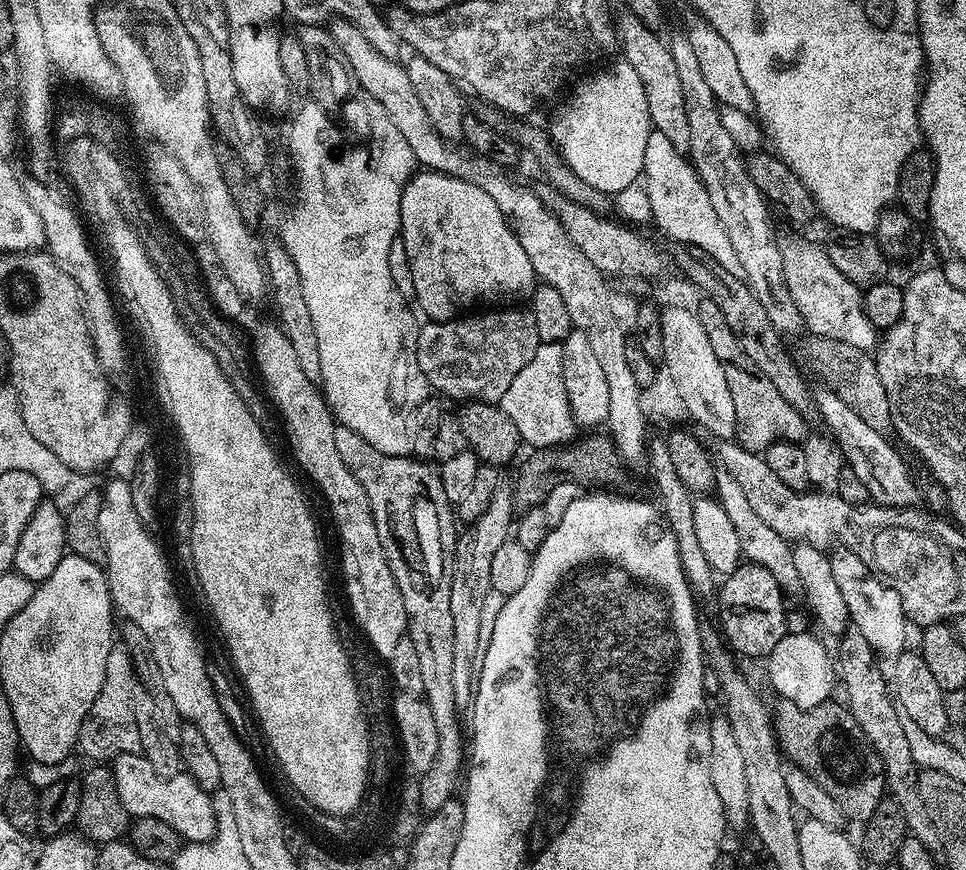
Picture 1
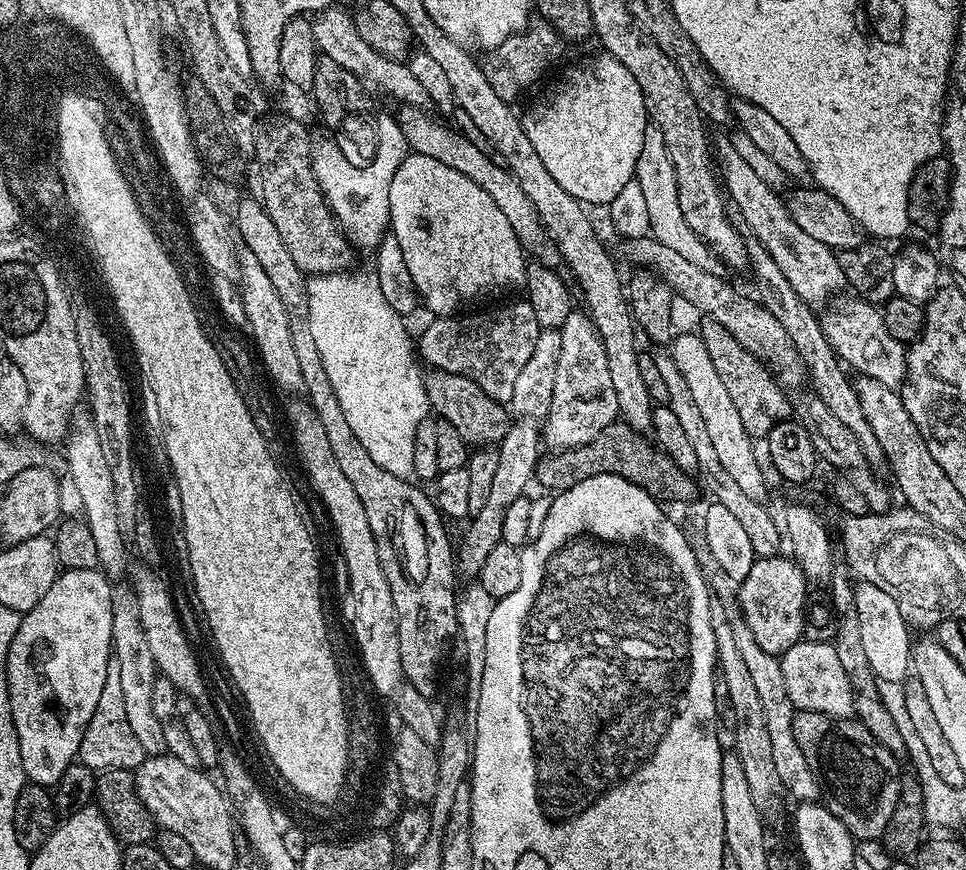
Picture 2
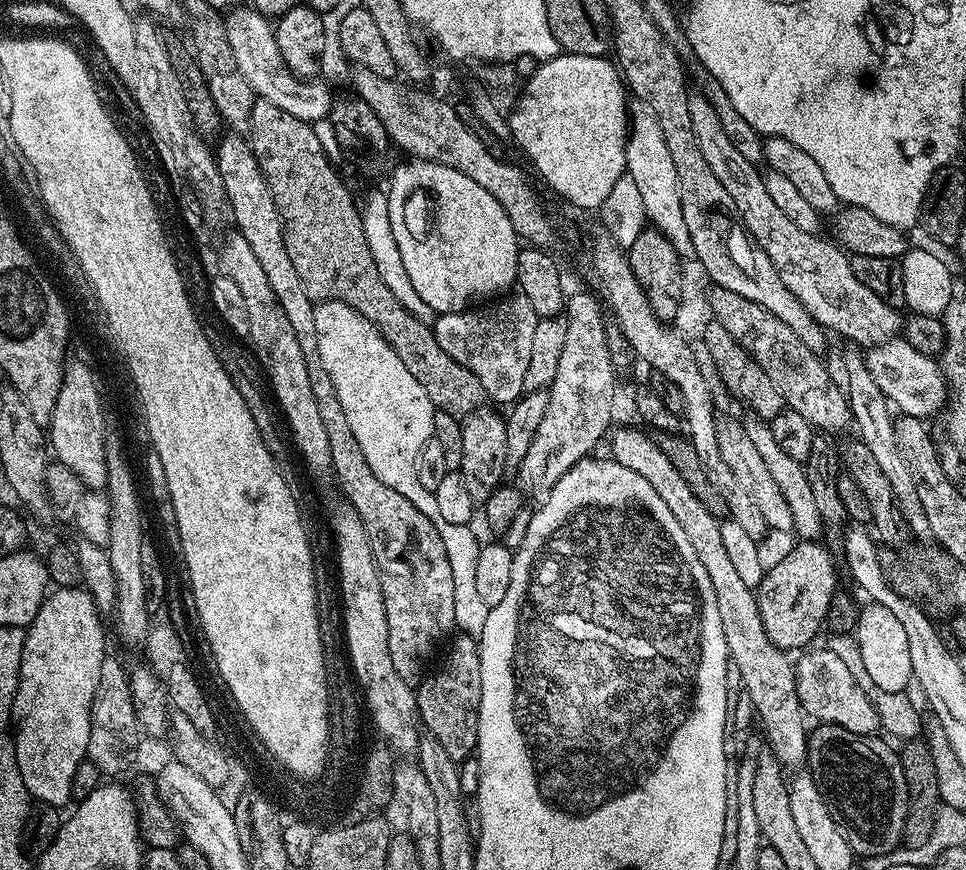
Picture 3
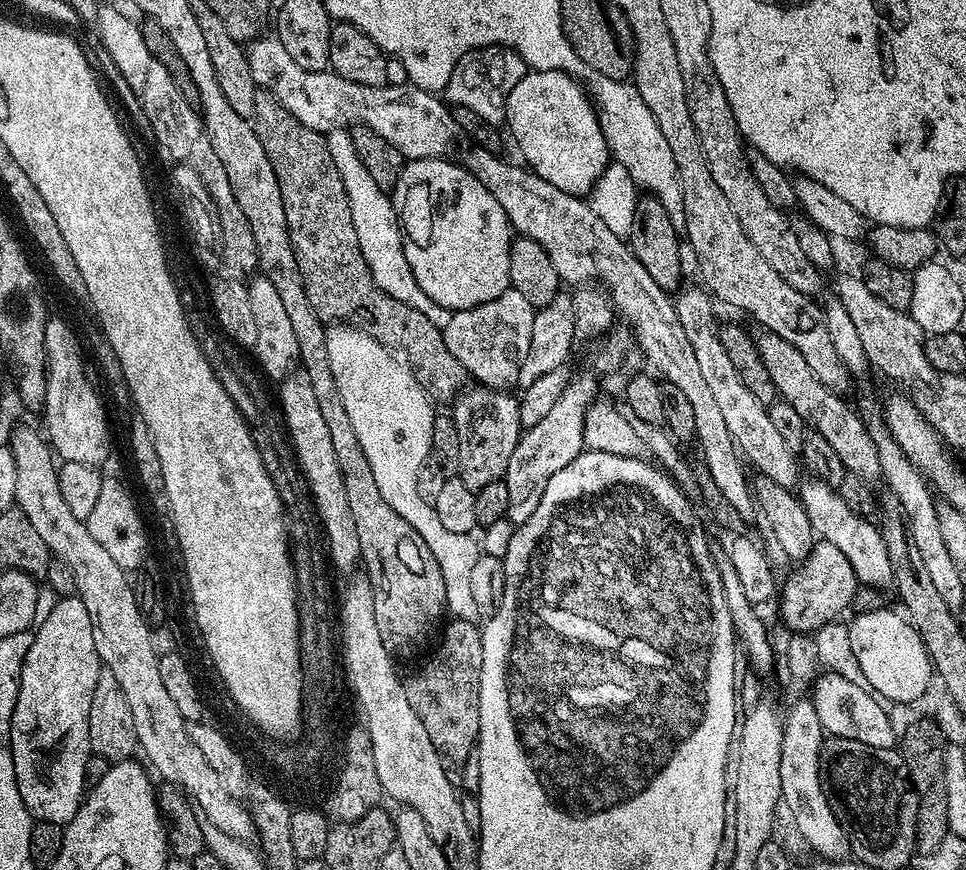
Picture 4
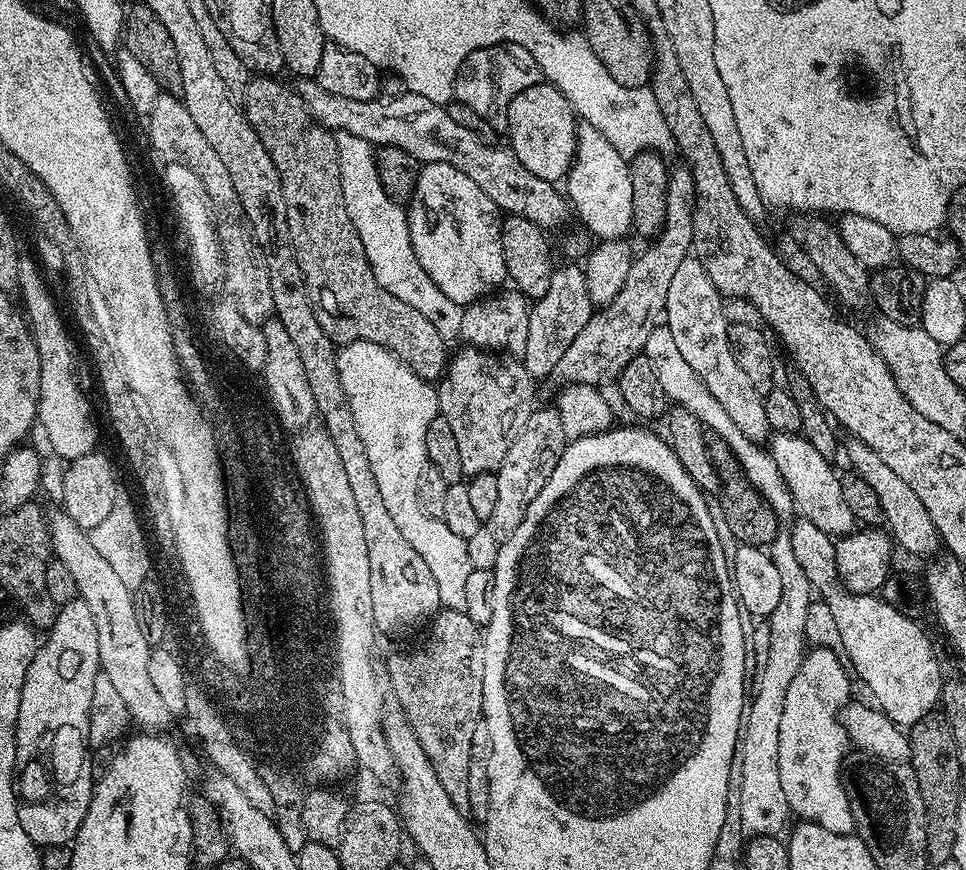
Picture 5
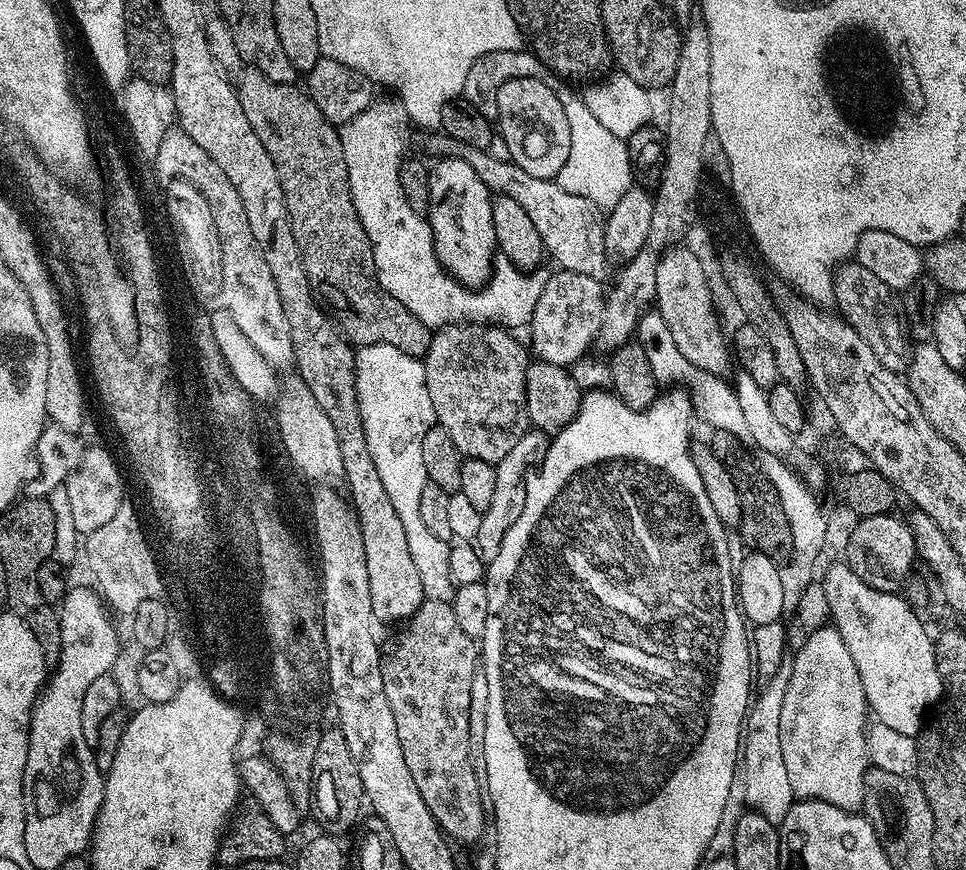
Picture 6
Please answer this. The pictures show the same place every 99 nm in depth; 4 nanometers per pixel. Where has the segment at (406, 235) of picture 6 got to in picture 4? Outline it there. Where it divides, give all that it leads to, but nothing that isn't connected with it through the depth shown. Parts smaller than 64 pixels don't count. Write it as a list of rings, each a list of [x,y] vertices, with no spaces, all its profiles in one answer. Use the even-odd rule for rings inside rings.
[[[336,128],[327,133],[330,158],[334,158],[334,166],[338,166],[338,174],[342,178],[342,186],[346,186],[346,198],[350,202],[350,218],[354,218],[354,230],[358,233],[358,246],[362,246],[362,258],[366,258],[366,266],[370,266],[370,274],[376,268],[410,268],[404,253],[404,233],[400,227],[400,219],[396,217],[396,208],[392,204],[391,195],[379,188],[370,178],[366,166],[354,151],[352,133],[347,128]]]

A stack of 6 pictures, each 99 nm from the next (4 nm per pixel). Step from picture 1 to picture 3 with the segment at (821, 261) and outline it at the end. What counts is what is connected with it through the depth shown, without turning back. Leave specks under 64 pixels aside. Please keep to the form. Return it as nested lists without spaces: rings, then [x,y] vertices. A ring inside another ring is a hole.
[[[897,338],[869,347],[866,359],[870,374],[874,374],[874,382],[878,382],[878,390],[886,394],[889,405],[897,413],[927,421],[928,416],[939,417],[949,403],[948,382],[939,363],[926,354],[918,354],[918,350],[914,350],[907,340]]]

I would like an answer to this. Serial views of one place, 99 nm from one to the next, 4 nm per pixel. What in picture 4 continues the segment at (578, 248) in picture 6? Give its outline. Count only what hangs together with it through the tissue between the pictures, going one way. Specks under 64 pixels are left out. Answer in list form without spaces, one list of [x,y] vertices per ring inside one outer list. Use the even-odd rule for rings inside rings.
[[[275,34],[262,36],[253,39],[246,48],[250,74],[254,76],[257,89],[269,92],[282,106],[286,106],[286,110],[290,110],[290,114],[294,114],[294,118],[298,118],[298,122],[302,122],[302,126],[310,126],[310,130],[327,134],[336,128],[351,129],[353,124],[365,124],[376,134],[382,134],[382,138],[386,138],[386,142],[390,142],[394,150],[403,154],[405,161],[434,160],[449,155],[448,151],[456,140],[458,129],[449,105],[439,95],[424,92],[415,86],[407,86],[408,88],[365,86],[358,82],[350,82],[331,70],[307,72],[302,70],[302,66],[298,66],[298,62],[294,62],[294,58],[290,58],[290,54],[286,54],[282,42]]]

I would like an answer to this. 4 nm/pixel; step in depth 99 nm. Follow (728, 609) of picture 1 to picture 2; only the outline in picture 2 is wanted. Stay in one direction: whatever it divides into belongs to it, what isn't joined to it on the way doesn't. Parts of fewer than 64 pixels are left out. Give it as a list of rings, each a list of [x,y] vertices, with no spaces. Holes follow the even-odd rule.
[[[777,554],[757,558],[754,566],[750,566],[750,574],[746,574],[746,578],[738,586],[739,619],[750,626],[754,642],[758,642],[758,646],[762,646],[766,654],[777,658],[790,650],[790,646],[800,643],[804,635],[804,607],[808,604],[810,591],[809,582],[795,559],[785,556]]]

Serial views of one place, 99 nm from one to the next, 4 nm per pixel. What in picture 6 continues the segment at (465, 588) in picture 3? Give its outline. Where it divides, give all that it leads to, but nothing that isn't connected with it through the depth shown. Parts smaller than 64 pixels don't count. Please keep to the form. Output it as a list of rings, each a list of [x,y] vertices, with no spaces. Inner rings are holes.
[[[366,344],[357,347],[355,353],[358,410],[362,414],[362,430],[366,430],[366,446],[370,446],[378,478],[382,478],[386,495],[406,530],[406,543],[410,545],[414,566],[418,566],[425,597],[451,601],[457,585],[450,572],[449,541],[430,532],[422,522],[418,507],[422,486],[429,484],[426,466],[422,462],[422,437],[436,423],[434,402],[430,402],[430,390],[426,388],[424,361],[419,356],[398,350],[398,346],[385,344]]]

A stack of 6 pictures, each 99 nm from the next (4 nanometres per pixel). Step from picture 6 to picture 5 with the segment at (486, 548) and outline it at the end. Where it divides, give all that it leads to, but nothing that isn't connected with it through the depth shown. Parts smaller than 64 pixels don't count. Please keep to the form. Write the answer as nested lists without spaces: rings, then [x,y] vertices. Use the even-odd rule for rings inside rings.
[[[537,407],[530,414],[530,418],[526,418],[526,426],[522,426],[510,450],[506,450],[506,458],[502,458],[502,466],[495,471],[498,478],[498,499],[497,504],[494,505],[494,514],[490,514],[486,524],[491,528],[496,540],[499,542],[508,540],[510,534],[518,530],[522,518],[526,518],[526,510],[530,502],[538,498],[550,474],[554,474],[554,466],[558,466],[562,458],[565,443],[562,418],[555,407]]]

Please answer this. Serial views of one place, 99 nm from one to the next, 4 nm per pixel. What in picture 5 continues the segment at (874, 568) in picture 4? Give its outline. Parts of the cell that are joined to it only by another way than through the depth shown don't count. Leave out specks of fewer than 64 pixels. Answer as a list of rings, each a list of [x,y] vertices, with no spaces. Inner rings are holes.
[[[775,433],[770,440],[770,451],[774,466],[778,466],[778,474],[782,474],[788,493],[792,496],[795,511],[803,519],[814,522],[818,530],[833,538],[846,536],[857,527],[858,522],[854,514],[850,514],[850,506],[846,506],[842,498],[838,472],[828,465],[831,464],[829,457],[818,454],[804,435]]]

